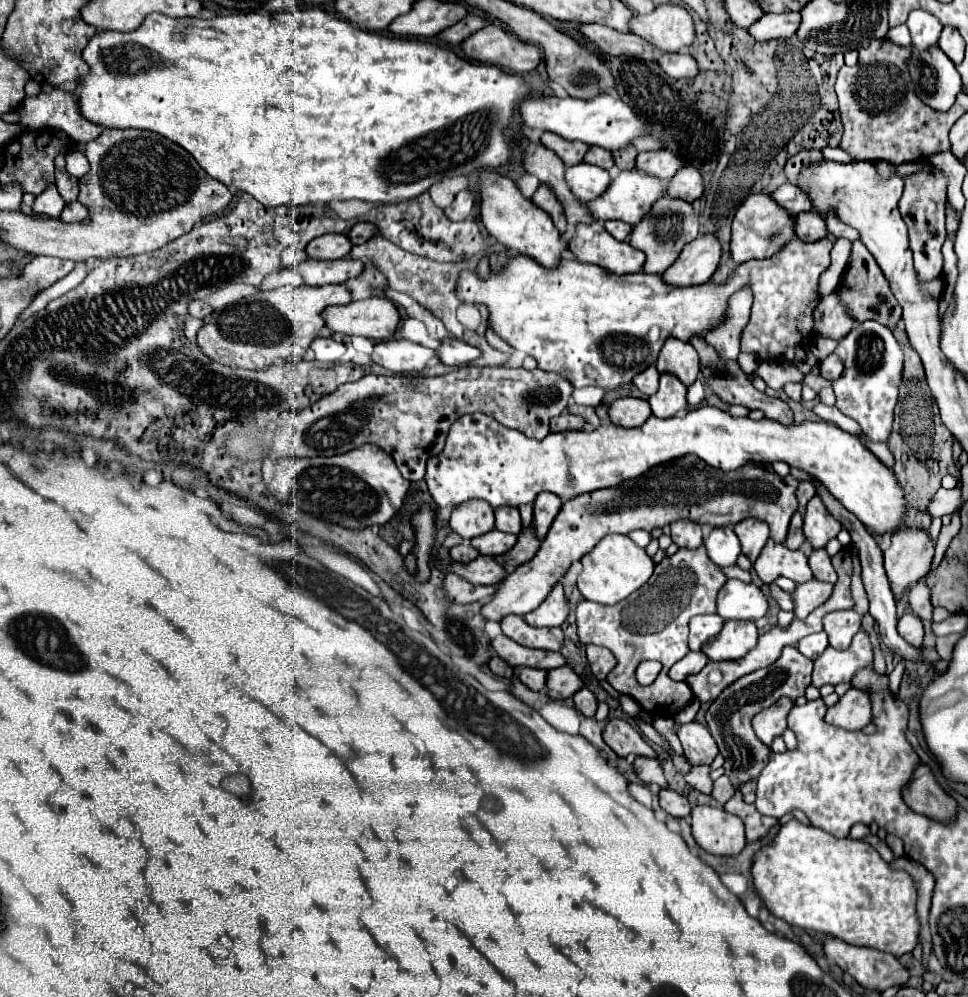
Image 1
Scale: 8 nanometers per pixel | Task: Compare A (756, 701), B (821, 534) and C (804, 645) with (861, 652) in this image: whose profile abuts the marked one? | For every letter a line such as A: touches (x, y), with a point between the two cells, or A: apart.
A: touches (811, 672)
B: apart
C: touches (821, 653)

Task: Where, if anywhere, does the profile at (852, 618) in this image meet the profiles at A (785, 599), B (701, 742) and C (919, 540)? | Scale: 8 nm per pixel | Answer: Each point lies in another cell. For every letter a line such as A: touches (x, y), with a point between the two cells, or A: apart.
A: apart
B: apart
C: apart

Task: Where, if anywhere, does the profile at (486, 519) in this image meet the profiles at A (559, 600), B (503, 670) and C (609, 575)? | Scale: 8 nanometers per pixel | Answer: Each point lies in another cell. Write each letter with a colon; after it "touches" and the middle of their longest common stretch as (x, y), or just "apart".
A: apart
B: apart
C: apart

